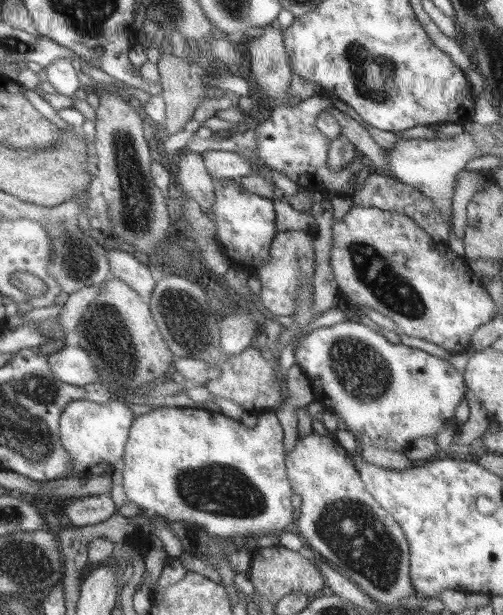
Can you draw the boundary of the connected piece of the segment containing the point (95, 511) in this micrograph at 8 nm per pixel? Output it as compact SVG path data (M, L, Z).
M109 491L89 497L77 497L65 505L65 515L71 527L89 527L103 523L111 515L115 515L115 505L111 501Z

